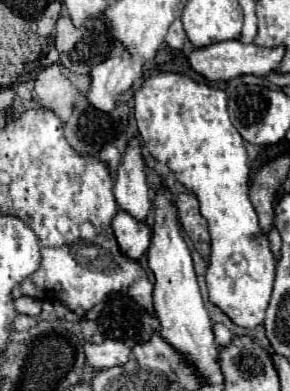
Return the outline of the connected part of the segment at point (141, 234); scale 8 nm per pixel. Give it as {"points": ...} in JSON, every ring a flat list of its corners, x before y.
{"points":[[118,211,118,215,112,221,112,229,120,249,132,259,140,259,150,247,150,239,152,239,150,223,134,219,128,211]]}

